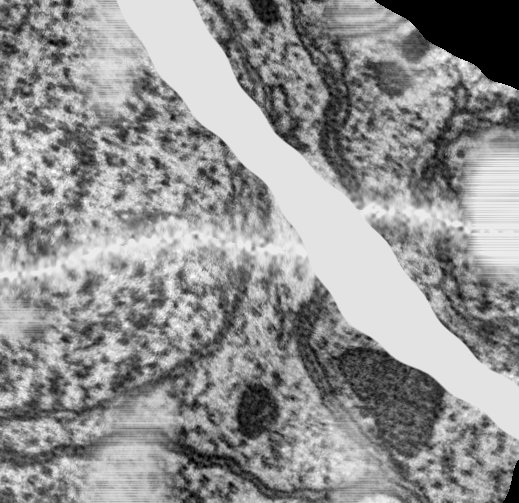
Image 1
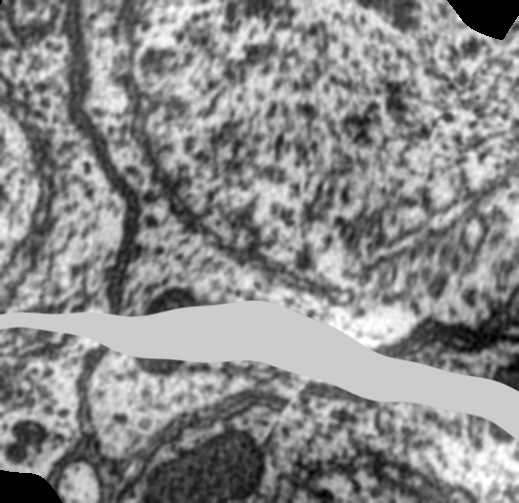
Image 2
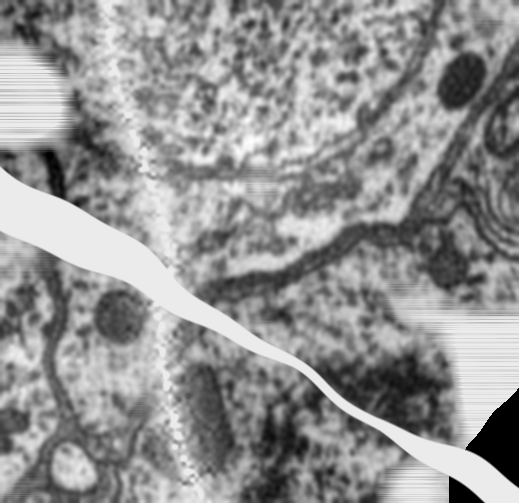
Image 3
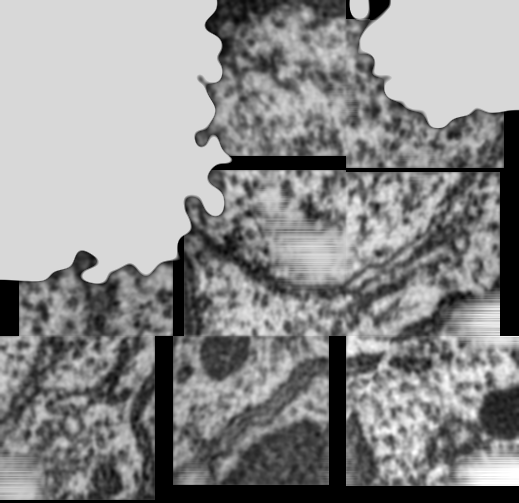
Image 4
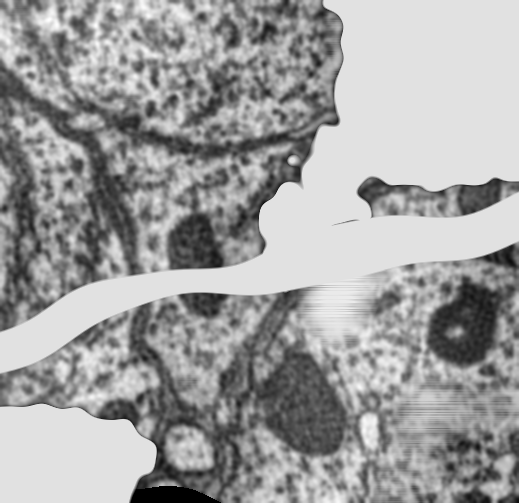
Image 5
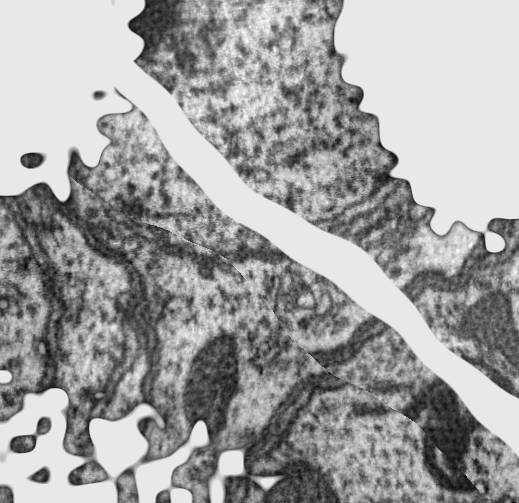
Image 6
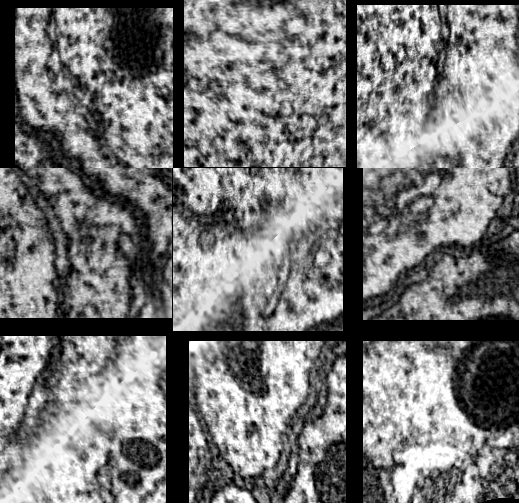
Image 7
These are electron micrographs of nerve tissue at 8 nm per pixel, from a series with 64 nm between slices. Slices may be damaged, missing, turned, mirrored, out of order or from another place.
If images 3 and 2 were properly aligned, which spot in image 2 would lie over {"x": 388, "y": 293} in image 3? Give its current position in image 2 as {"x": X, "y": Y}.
{"x": 445, "y": 439}

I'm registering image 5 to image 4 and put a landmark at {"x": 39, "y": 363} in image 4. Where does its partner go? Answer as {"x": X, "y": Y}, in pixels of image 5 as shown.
{"x": 4, "y": 264}

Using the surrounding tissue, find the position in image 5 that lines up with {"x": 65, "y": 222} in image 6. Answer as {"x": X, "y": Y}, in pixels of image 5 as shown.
{"x": 34, "y": 104}

